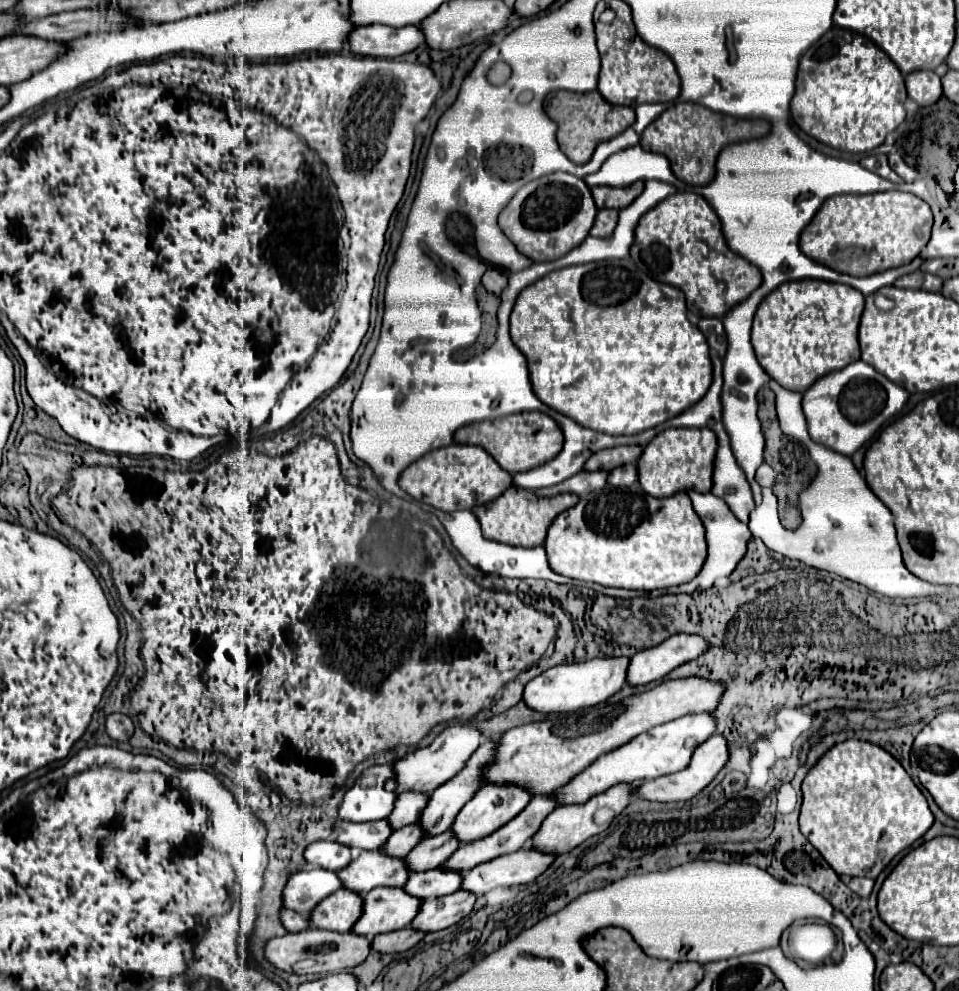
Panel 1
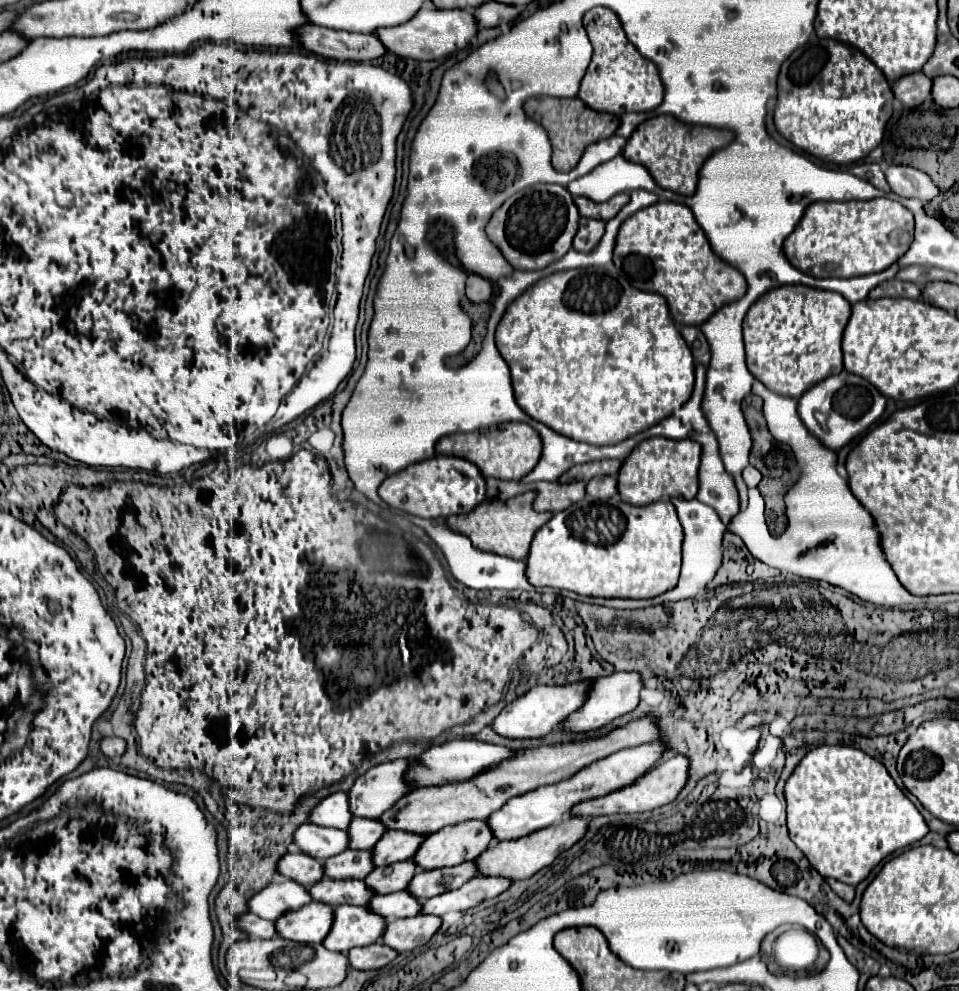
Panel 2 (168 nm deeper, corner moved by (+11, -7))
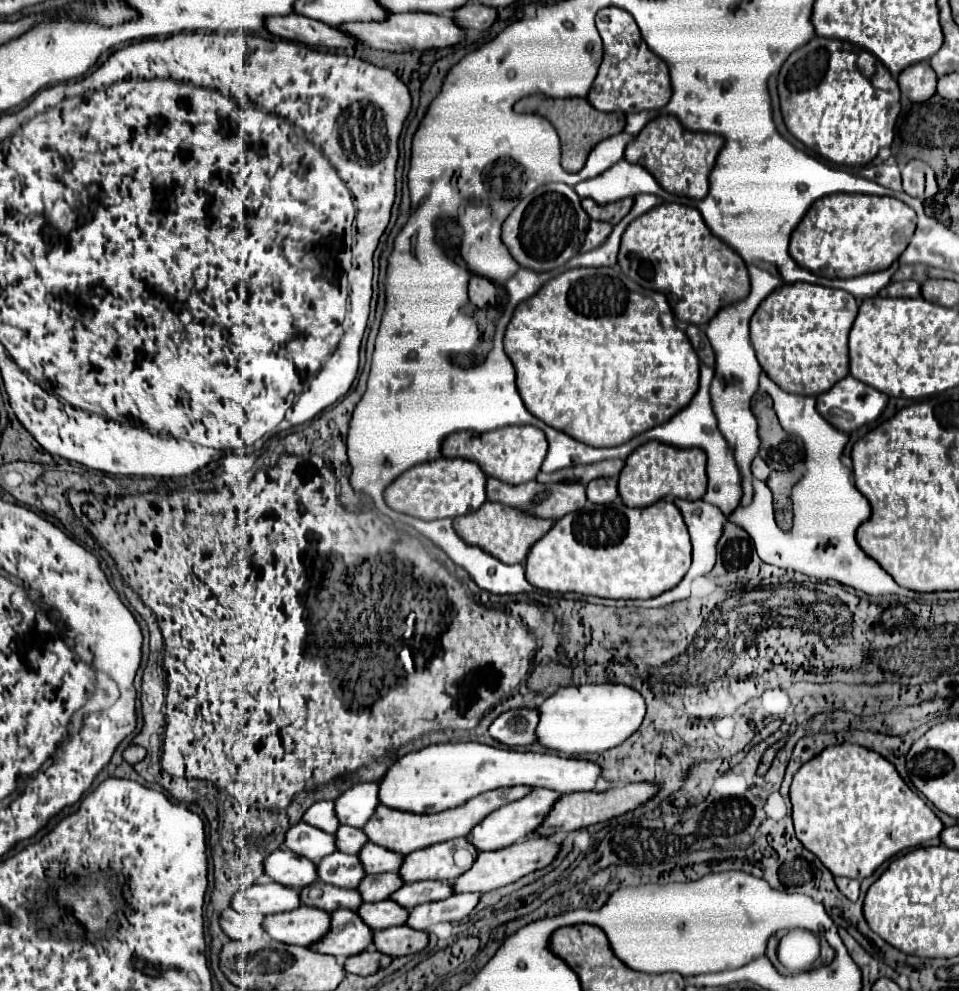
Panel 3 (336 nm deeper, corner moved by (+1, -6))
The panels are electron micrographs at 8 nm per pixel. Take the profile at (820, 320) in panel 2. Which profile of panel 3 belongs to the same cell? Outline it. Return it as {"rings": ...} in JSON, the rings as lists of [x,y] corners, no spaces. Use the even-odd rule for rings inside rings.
{"rings":[[[790,283],[772,291],[750,321],[752,345],[766,375],[790,393],[820,395],[848,375],[848,333],[858,313],[856,299],[842,289]]]}

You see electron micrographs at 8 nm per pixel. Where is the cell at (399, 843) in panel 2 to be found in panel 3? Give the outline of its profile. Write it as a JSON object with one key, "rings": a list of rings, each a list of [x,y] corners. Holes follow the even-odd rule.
{"rings":[[[366,843],[362,847],[362,851],[358,853],[358,859],[360,859],[362,869],[366,871],[366,875],[372,875],[372,873],[398,871],[404,857],[394,853],[394,851],[384,849],[384,847],[378,847],[374,843]]]}

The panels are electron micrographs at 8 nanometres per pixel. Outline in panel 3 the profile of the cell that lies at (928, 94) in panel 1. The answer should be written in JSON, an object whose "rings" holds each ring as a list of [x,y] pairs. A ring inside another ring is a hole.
{"rings":[[[916,63],[898,75],[900,91],[914,103],[924,103],[936,93],[936,73],[930,63]]]}

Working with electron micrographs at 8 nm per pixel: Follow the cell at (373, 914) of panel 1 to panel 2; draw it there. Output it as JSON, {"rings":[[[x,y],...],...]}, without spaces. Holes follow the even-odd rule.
{"rings":[[[342,904],[340,908],[334,908],[334,924],[322,944],[334,952],[346,954],[356,946],[378,942],[384,934],[384,928],[384,916],[372,912],[368,906],[356,908]]]}

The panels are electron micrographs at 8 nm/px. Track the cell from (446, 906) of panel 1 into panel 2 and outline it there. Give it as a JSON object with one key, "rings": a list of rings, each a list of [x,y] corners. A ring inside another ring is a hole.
{"rings":[[[416,914],[412,918],[400,918],[400,920],[390,920],[388,928],[384,932],[384,942],[394,948],[396,952],[406,952],[406,950],[414,950],[416,946],[424,946],[442,926],[442,920],[438,916],[432,914]]]}

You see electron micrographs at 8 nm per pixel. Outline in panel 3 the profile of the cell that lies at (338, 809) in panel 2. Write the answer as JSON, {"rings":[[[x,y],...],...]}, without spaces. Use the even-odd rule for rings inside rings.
{"rings":[[[318,801],[314,803],[302,817],[302,821],[306,821],[308,825],[328,831],[328,833],[336,833],[338,829],[338,819],[334,813],[334,803],[332,801]]]}

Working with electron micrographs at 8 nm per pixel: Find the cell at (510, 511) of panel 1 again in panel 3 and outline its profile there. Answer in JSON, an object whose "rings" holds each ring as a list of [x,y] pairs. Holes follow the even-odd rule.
{"rings":[[[486,501],[478,511],[472,511],[472,513],[466,513],[466,515],[454,519],[454,531],[460,535],[462,541],[488,551],[492,557],[500,559],[506,565],[524,563],[530,547],[546,531],[550,531],[552,525],[554,525],[552,519],[536,519],[536,517],[524,515],[512,507],[506,507],[502,503],[490,503],[490,501]]]}

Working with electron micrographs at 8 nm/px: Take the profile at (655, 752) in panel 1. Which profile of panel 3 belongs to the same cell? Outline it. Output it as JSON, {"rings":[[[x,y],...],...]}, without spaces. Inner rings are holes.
{"rings":[[[532,789],[532,791],[530,791],[526,797],[522,797],[520,801],[514,801],[514,803],[510,803],[510,805],[506,805],[506,807],[500,807],[498,811],[492,811],[486,819],[482,819],[482,823],[478,823],[478,825],[470,831],[468,839],[470,839],[470,843],[474,843],[474,849],[476,849],[478,853],[502,849],[502,847],[508,847],[508,845],[512,845],[512,843],[516,843],[516,841],[522,841],[522,839],[530,837],[530,835],[536,831],[536,827],[538,827],[538,825],[544,821],[544,817],[550,813],[550,809],[552,809],[552,805],[556,803],[558,797],[560,797],[560,795],[558,795],[556,791],[552,791],[552,789]]]}

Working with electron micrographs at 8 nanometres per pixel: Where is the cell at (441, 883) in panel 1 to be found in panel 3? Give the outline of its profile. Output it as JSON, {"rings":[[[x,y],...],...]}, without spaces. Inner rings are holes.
{"rings":[[[390,899],[378,903],[362,903],[358,915],[362,915],[362,921],[374,931],[394,925],[404,925],[408,919],[408,911]]]}

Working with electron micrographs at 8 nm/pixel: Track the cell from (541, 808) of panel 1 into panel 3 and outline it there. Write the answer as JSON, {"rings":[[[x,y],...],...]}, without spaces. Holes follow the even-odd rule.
{"rings":[[[418,881],[418,883],[404,883],[390,899],[396,903],[402,903],[406,911],[410,911],[416,905],[440,901],[452,895],[452,883],[450,881]]]}

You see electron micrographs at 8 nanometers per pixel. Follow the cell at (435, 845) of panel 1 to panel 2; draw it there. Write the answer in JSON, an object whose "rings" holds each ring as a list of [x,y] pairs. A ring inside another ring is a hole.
{"rings":[[[402,860],[396,864],[388,864],[384,868],[374,868],[364,882],[374,888],[378,894],[388,894],[388,892],[398,892],[406,890],[412,876],[416,874],[416,862],[414,860]]]}

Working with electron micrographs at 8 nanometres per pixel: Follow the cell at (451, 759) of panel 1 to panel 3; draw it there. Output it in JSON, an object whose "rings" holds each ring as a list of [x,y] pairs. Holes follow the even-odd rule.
{"rings":[[[356,783],[334,801],[334,811],[338,815],[340,825],[362,827],[372,817],[376,805],[378,783]]]}

